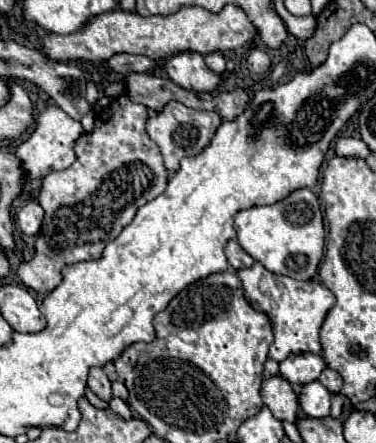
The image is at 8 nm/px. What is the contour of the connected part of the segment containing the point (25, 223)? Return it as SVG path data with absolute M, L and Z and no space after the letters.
M29 202L17 214L17 226L27 236L37 234L41 228L41 222L43 222L43 208L37 202Z

